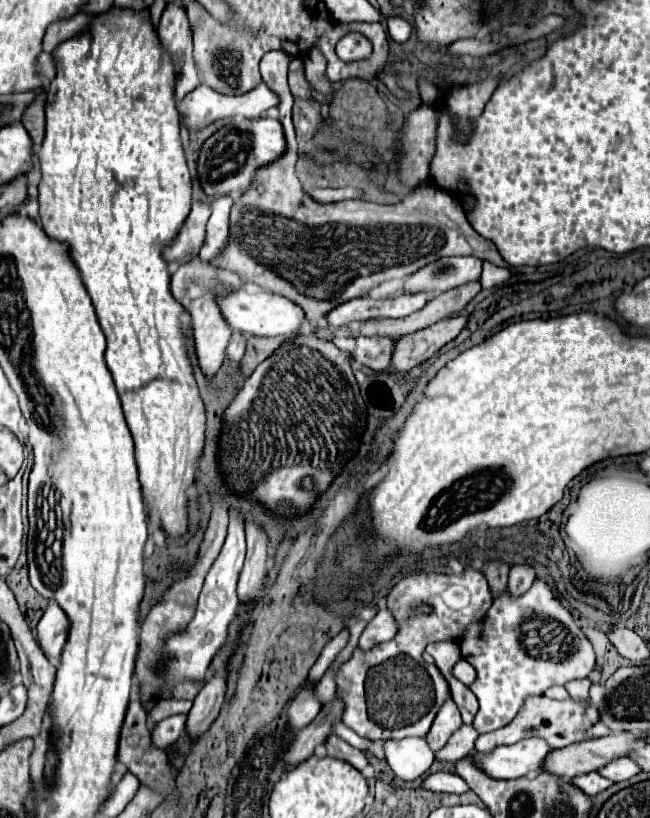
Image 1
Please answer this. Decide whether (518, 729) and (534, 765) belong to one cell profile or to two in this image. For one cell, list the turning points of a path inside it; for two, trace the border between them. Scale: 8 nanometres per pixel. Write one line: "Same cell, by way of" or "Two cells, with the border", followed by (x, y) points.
Two cells, with the border (475, 749), (477, 749), (480, 755), (488, 756), (499, 746), (513, 745), (525, 738), (532, 737), (542, 738), (551, 746)

